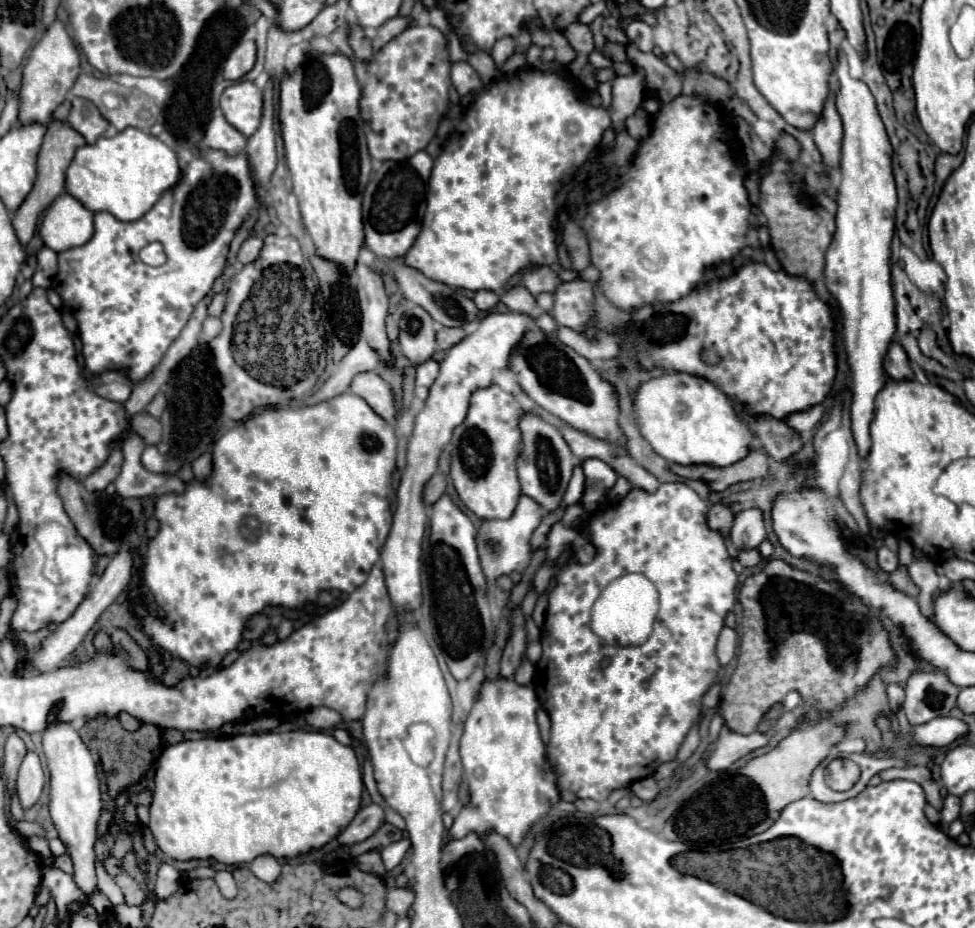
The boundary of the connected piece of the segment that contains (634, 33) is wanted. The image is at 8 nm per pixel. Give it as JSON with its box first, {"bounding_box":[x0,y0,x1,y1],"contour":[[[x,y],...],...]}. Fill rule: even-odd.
{"bounding_box":[625,20,655,52],"contour":[[[633,20],[627,28],[625,34],[633,40],[633,44],[643,50],[643,52],[651,52],[651,48],[655,46],[655,36],[653,36],[653,28],[649,24],[645,24],[643,20]]]}

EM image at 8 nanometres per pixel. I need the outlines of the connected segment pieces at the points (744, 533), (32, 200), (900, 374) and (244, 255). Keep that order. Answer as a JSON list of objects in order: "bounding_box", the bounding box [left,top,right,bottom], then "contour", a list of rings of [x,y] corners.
[{"bounding_box":[731,508,765,550],"contour":[[[749,508],[735,516],[733,528],[731,528],[731,542],[737,546],[737,550],[753,550],[765,540],[765,522],[761,510]]]},{"bounding_box":[13,122,85,246],"contour":[[[51,122],[49,124],[49,130],[45,134],[45,140],[43,140],[43,146],[41,146],[41,152],[39,152],[39,160],[37,160],[37,182],[33,186],[33,190],[27,194],[25,202],[13,212],[13,228],[17,232],[17,238],[23,246],[27,246],[35,234],[35,228],[37,228],[37,218],[39,214],[59,196],[65,192],[65,172],[75,156],[75,152],[85,144],[83,136],[77,134],[75,130],[71,130],[71,126],[67,126],[65,122]]]},{"bounding_box":[883,342,913,380],"contour":[[[891,342],[889,350],[883,358],[883,372],[895,380],[903,380],[903,378],[913,378],[913,372],[907,364],[907,354],[903,350],[903,346],[899,346],[899,342]]]},{"bounding_box":[237,236,263,264],"contour":[[[251,236],[251,238],[247,238],[247,240],[241,244],[239,254],[237,254],[237,260],[239,260],[241,264],[251,264],[251,262],[255,262],[255,258],[259,256],[261,248],[263,248],[263,240],[259,240],[257,236]]]}]

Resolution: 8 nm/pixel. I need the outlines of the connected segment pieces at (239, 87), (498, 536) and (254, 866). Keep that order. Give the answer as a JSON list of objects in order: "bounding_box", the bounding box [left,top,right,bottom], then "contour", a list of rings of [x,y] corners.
[{"bounding_box":[221,80,263,136],"contour":[[[241,80],[225,88],[221,96],[221,110],[239,132],[253,136],[259,130],[263,116],[263,92],[249,80]]]},{"bounding_box":[477,496,541,580],"contour":[[[521,496],[519,506],[515,508],[515,514],[509,520],[503,522],[483,522],[481,528],[477,530],[477,542],[479,542],[479,556],[483,562],[483,572],[487,580],[493,580],[501,574],[511,574],[511,572],[523,572],[529,566],[531,560],[531,546],[529,538],[533,530],[541,522],[541,510],[531,502],[531,498]]]},{"bounding_box":[249,854,281,884],"contour":[[[261,854],[257,856],[251,864],[249,864],[249,870],[263,882],[267,884],[273,884],[281,878],[281,862],[271,856],[271,854]]]}]

